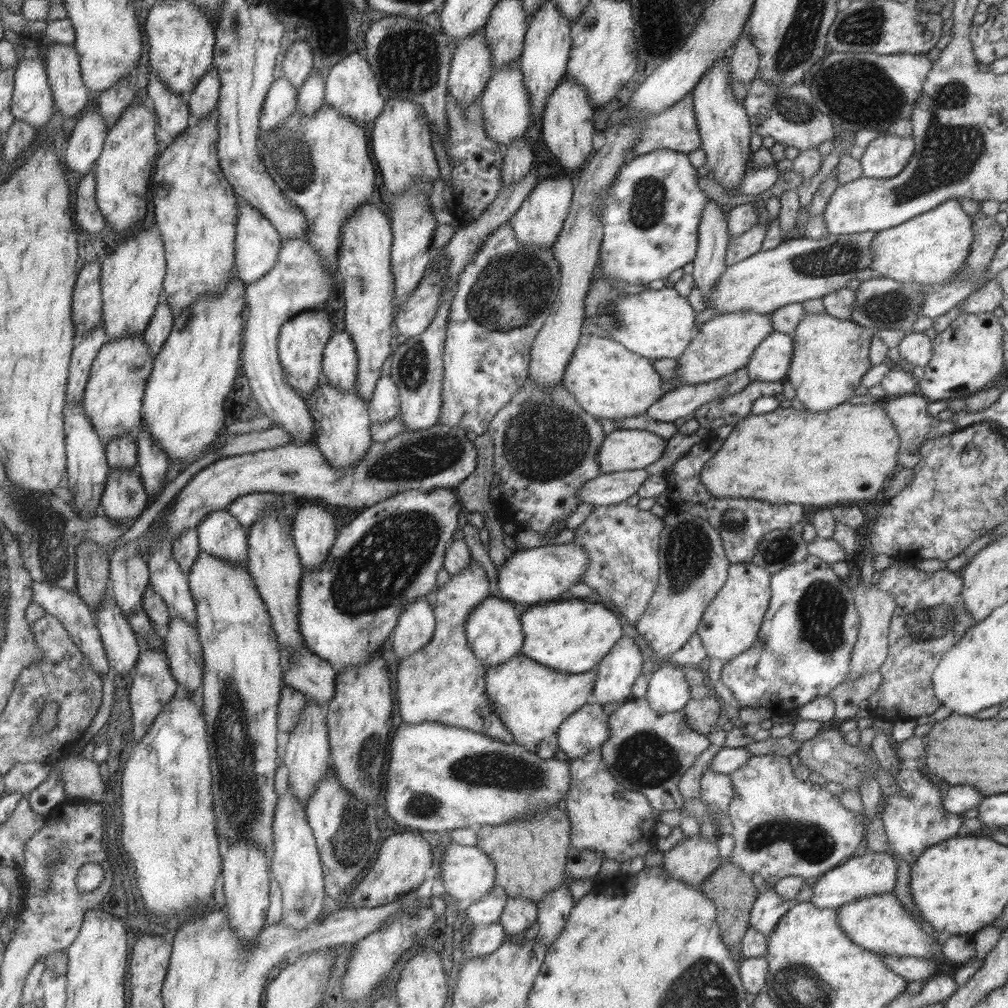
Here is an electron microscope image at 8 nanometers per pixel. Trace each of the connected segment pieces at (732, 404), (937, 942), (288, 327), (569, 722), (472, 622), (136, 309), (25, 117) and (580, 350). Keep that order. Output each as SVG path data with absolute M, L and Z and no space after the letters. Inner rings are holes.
M784 381L752 382L742 392L732 396L717 398L701 406L695 414L695 419L702 428L717 429L724 424L734 425L740 419L751 414L752 404L761 396L776 396L784 390Z
M894 892L866 895L861 899L856 899L839 906L837 908L837 913L837 923L839 928L842 929L842 932L845 932L846 936L848 936L854 944L857 944L870 952L878 953L880 955L915 956L921 959L930 959L934 954L936 956L941 956L941 946L943 945L943 940L946 935L938 934L935 930L924 930L924 924L919 921L914 921L910 912L906 910L906 907L904 907L900 901L898 901Z
M323 307L300 312L281 326L278 335L279 359L290 386L302 396L309 395L320 381L327 380L323 373L322 361L324 348L332 335L332 322Z
M586 703L559 724L557 745L570 759L600 748L609 737L609 716L598 703Z
M489 596L480 602L468 616L465 623L467 641L474 654L486 665L506 662L511 656L521 654L523 632L520 618L522 610L500 596Z
M155 224L138 230L117 245L101 264L103 324L110 339L142 333L148 326L156 305L163 298L167 271L162 233Z
M37 53L32 58L21 57L15 67L11 113L18 120L30 123L36 130L45 128L55 104L47 71Z
M583 332L561 384L588 414L598 419L628 418L645 413L665 393L664 381L651 362L615 340Z

